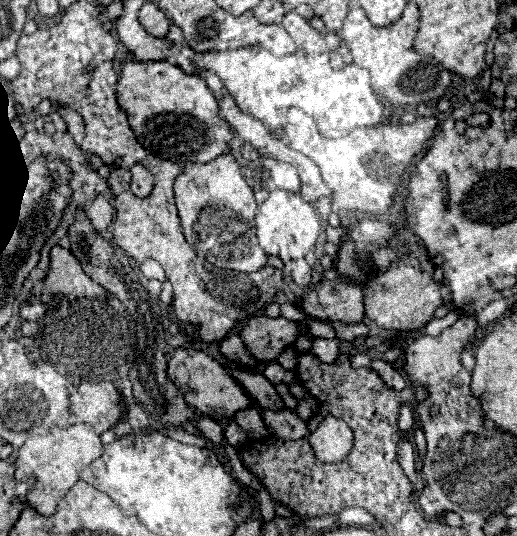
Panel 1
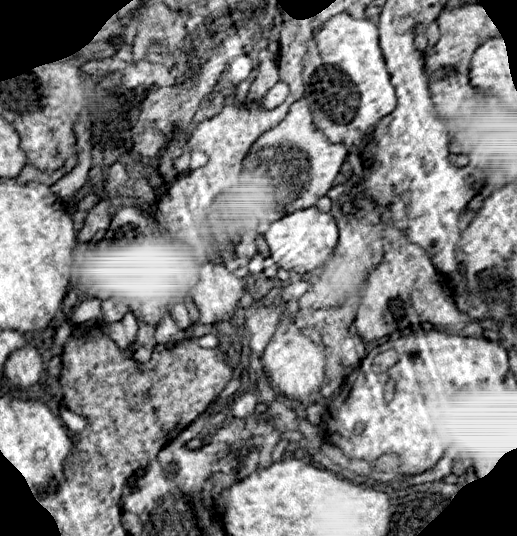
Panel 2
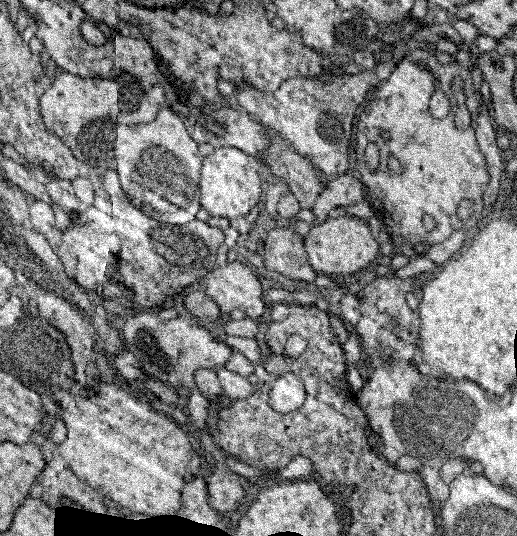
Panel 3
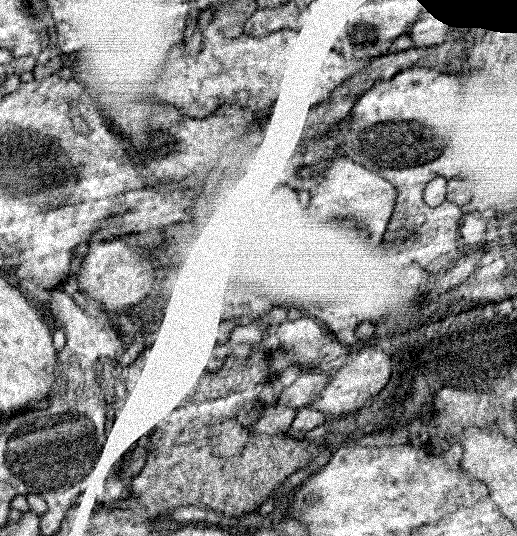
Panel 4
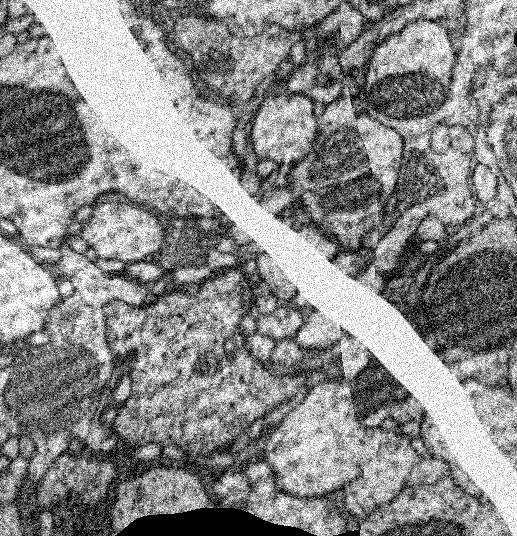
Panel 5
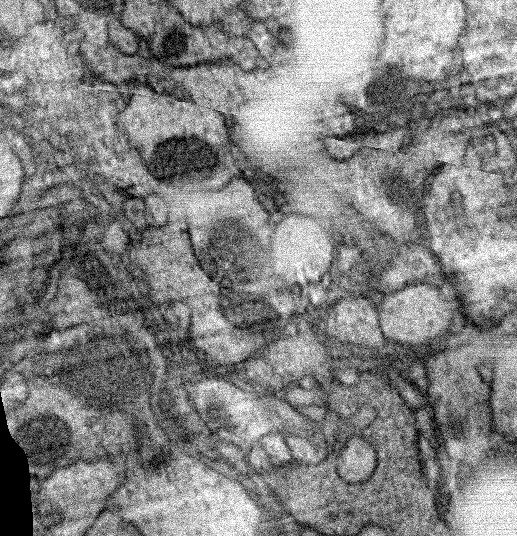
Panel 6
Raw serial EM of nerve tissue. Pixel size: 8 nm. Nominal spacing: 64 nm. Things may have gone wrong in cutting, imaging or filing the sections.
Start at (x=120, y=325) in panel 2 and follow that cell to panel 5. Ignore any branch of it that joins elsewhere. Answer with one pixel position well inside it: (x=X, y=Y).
(x=259, y=347)

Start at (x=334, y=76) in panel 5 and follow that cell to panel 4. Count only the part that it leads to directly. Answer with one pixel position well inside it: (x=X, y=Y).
(x=302, y=171)

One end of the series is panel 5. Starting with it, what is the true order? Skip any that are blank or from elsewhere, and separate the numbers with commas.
5, 4, 1, 6, 3, 2

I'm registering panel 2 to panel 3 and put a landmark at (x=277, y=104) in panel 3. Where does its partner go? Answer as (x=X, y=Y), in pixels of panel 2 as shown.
(x=396, y=249)

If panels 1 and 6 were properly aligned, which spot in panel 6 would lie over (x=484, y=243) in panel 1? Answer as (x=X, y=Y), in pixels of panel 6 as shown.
(x=500, y=257)

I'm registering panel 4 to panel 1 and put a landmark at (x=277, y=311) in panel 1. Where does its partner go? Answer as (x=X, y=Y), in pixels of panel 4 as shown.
(x=289, y=314)

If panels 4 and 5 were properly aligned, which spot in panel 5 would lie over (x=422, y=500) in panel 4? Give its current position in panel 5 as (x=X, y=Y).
(x=390, y=477)

